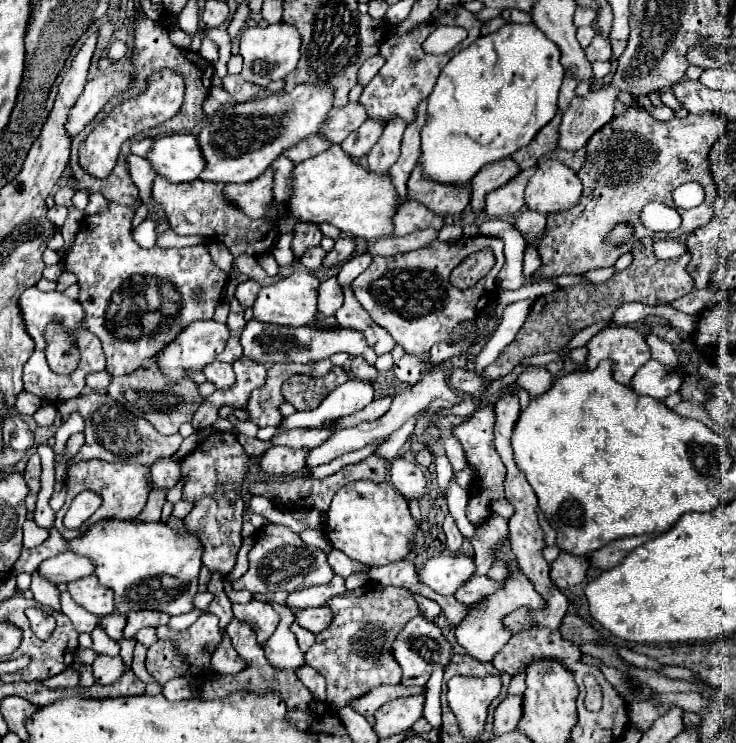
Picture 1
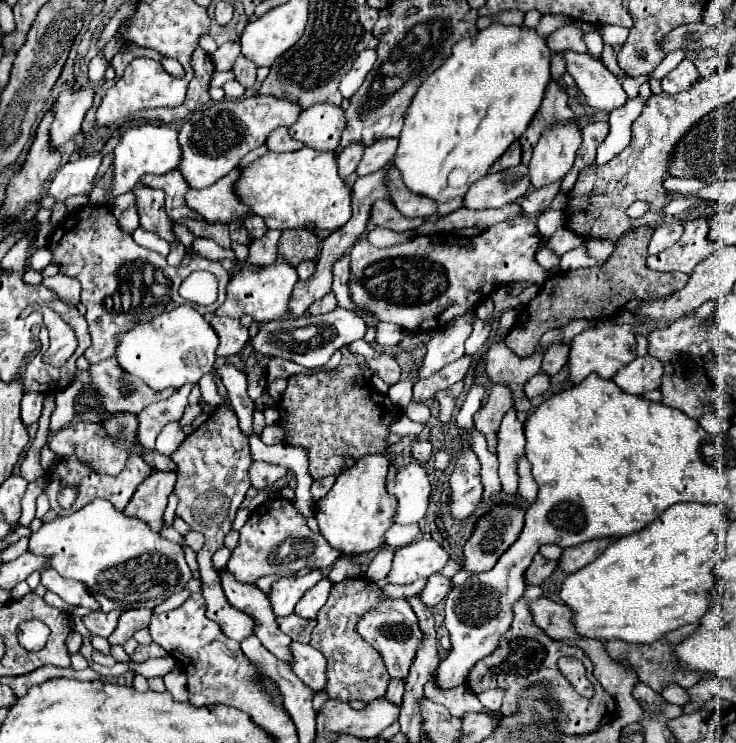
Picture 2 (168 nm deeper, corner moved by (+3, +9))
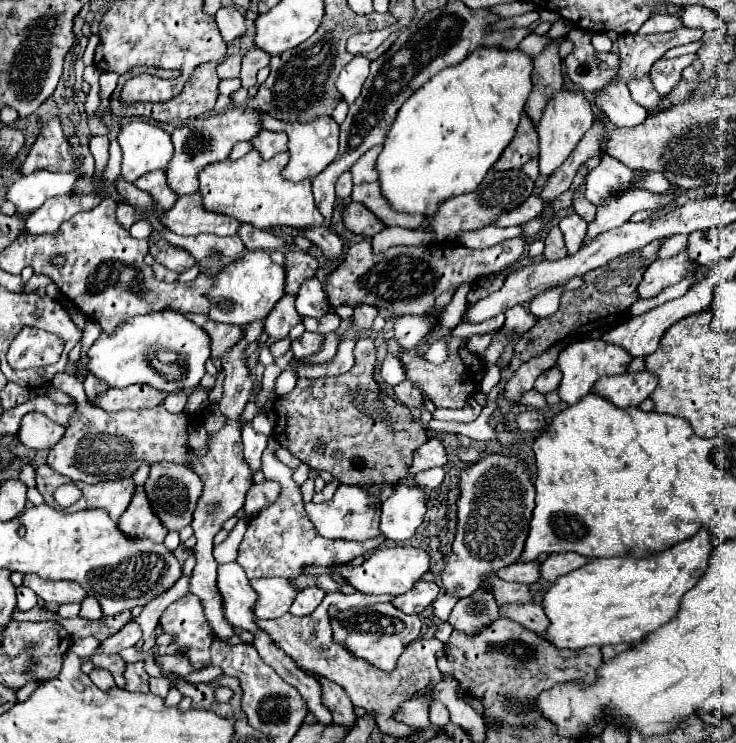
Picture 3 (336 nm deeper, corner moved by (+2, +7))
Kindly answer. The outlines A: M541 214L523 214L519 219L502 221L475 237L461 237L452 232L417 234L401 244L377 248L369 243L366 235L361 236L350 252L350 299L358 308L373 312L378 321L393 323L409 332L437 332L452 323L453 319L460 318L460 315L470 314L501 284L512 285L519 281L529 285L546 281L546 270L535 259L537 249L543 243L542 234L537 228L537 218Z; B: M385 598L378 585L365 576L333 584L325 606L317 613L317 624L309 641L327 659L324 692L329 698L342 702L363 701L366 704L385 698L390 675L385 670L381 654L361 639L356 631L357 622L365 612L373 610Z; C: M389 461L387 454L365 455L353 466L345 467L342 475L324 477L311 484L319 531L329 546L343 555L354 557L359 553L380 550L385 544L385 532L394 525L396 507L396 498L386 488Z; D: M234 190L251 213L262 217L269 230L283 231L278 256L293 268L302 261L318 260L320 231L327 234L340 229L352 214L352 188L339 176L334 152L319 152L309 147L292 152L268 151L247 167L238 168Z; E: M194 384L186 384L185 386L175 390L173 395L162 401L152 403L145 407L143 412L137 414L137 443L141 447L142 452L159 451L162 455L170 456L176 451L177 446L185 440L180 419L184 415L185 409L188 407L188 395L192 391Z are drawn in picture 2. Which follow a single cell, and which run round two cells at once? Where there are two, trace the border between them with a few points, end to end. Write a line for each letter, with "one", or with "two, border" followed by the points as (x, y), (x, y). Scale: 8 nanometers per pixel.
A: one
B: one
C: two, border (336, 477), (330, 489), (314, 502)
D: two, border (283, 232), (286, 229), (311, 228), (318, 233)
E: two, border (179, 421), (170, 421), (158, 433), (154, 447), (156, 449)

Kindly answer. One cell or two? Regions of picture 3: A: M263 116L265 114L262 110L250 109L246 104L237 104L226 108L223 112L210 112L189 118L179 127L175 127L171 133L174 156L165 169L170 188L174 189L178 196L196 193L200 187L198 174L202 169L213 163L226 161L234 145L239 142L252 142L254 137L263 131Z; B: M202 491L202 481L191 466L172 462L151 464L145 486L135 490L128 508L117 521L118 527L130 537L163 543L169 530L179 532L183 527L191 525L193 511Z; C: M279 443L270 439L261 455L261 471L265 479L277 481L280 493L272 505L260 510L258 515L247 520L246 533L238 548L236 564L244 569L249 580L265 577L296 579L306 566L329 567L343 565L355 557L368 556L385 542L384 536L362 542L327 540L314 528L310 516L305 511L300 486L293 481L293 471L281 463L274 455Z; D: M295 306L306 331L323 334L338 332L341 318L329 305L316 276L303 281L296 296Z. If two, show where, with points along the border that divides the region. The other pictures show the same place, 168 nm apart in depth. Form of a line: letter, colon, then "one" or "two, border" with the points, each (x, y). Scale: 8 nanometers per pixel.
A: one
B: two, border (144, 487), (146, 496), (156, 516), (168, 530)
C: one
D: two, border (331, 309), (319, 316), (307, 315), (301, 318)

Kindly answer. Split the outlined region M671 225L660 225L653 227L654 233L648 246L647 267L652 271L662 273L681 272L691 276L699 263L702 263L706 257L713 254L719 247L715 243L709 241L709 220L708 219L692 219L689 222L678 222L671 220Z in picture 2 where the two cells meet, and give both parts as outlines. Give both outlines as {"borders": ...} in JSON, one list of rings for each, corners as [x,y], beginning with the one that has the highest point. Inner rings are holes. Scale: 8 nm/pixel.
{"borders":[[[[692,219],[684,222],[684,231],[675,245],[658,255],[648,256],[647,267],[662,273],[681,272],[691,276],[699,263],[719,247],[709,241],[709,220]]],[[[676,220],[669,222],[672,222],[671,225],[665,225],[667,222],[663,222],[653,227],[654,233],[649,242],[648,256],[658,255],[664,249],[675,245],[681,238],[684,231],[684,224]]]]}

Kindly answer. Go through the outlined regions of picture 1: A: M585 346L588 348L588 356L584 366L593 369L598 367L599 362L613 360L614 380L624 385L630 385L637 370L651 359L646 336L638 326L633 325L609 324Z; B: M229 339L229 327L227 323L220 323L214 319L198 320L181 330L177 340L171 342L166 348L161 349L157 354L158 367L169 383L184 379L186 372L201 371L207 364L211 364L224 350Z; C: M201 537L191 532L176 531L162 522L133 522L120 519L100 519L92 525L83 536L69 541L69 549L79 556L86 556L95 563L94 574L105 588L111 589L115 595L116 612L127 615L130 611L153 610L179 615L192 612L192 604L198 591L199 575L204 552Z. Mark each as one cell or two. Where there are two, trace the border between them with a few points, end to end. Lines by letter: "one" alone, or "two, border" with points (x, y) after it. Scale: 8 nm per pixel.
A: one
B: one
C: one

